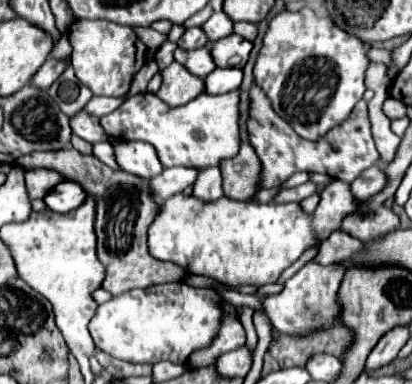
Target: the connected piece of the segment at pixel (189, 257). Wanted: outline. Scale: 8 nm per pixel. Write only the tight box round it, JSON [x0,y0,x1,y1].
[148,180,364,294]

